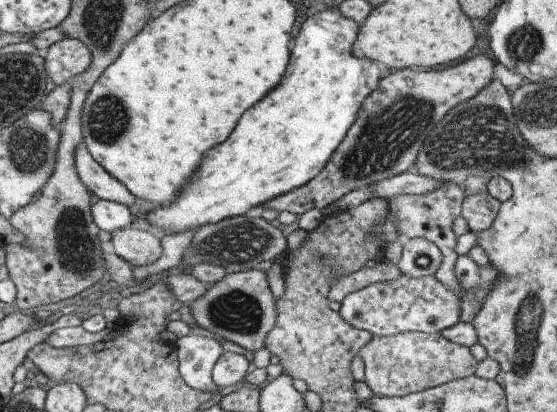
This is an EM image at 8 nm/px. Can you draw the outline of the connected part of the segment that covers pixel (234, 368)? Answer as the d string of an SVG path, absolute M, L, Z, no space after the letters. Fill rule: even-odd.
M224 350L214 362L211 378L216 387L234 385L245 377L248 371L248 361L244 356Z

